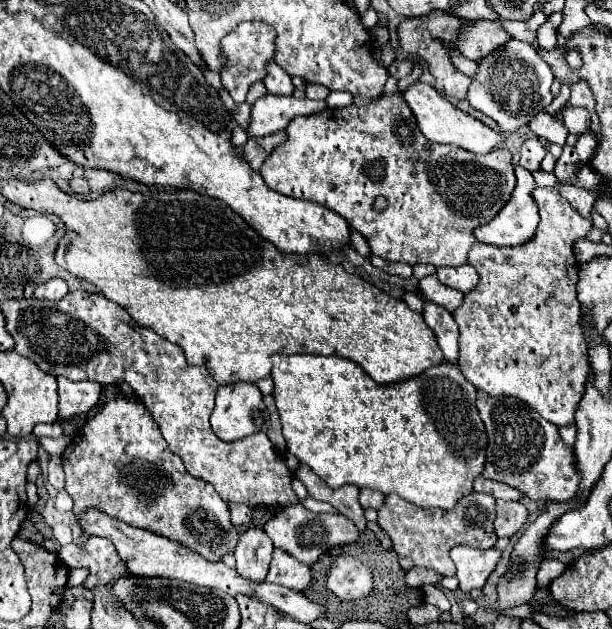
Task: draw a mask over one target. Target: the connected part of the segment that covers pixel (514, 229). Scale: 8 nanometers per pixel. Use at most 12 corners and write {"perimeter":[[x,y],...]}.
{"perimeter":[[516,166],[510,204],[474,230],[504,248],[530,240],[540,222],[532,174]]}

